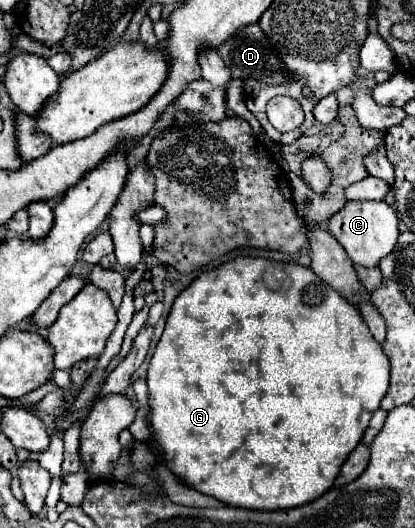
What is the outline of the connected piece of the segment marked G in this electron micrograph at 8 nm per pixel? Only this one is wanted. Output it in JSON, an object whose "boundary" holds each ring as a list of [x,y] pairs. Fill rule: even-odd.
{"boundary":[[[237,257],[231,263],[225,263],[221,269],[211,271],[195,279],[173,303],[171,313],[167,317],[165,331],[155,347],[149,371],[147,371],[147,387],[149,387],[149,407],[151,407],[151,429],[153,429],[153,441],[163,451],[165,463],[171,469],[173,475],[177,475],[185,485],[191,489],[215,497],[217,501],[241,507],[241,509],[253,509],[253,511],[277,511],[277,509],[291,509],[299,507],[303,503],[311,503],[323,493],[327,493],[333,487],[335,477],[341,471],[341,465],[349,457],[349,453],[359,445],[371,413],[379,409],[381,399],[385,397],[389,389],[389,359],[383,353],[381,345],[373,339],[367,325],[363,323],[359,311],[341,299],[337,291],[327,287],[317,279],[317,275],[299,265],[291,263],[277,263],[273,265],[267,259],[253,259],[253,257]],[[267,265],[273,267],[273,285],[269,289],[263,283],[263,275],[267,271]]]}

